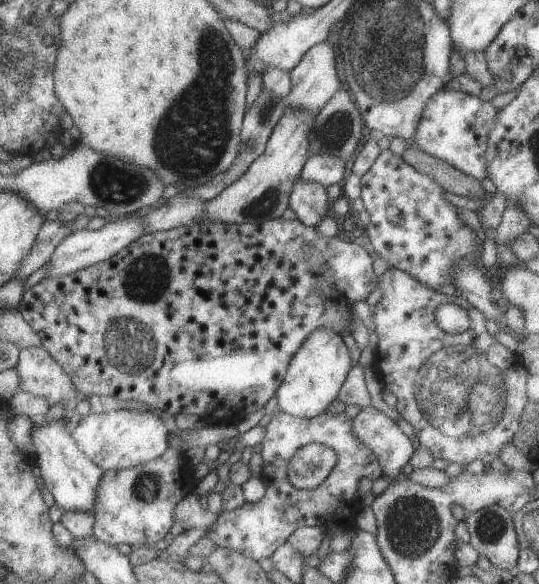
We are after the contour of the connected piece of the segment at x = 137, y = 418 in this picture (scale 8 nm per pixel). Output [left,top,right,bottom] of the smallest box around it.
[72,410,170,472]

